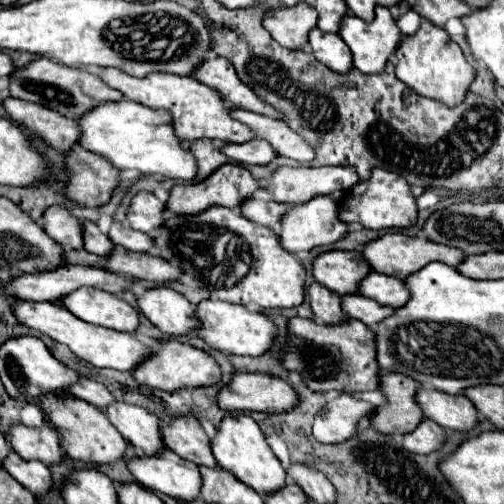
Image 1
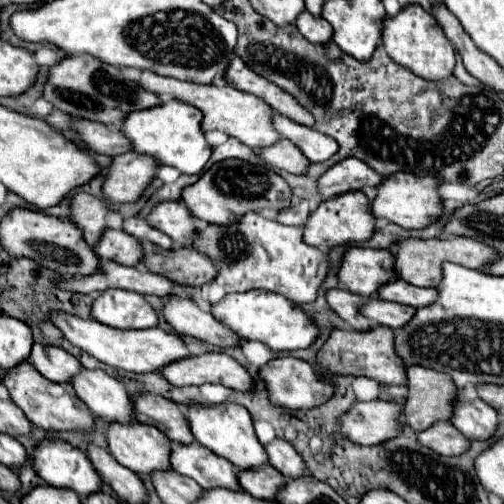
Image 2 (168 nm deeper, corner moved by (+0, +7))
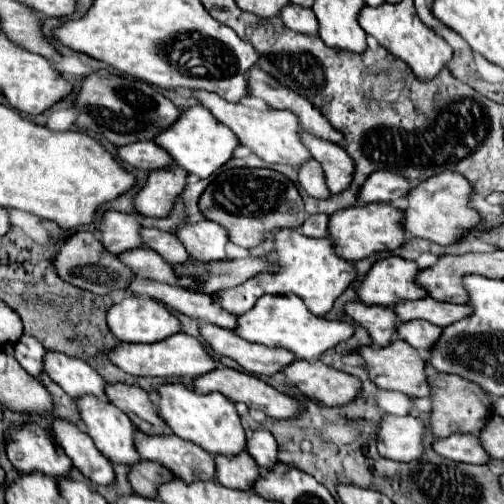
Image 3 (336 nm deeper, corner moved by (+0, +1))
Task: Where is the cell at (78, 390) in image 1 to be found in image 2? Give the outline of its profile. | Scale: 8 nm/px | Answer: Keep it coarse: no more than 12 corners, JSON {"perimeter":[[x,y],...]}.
{"perimeter":[[33,343],[29,363],[43,377],[67,383],[81,363],[61,347]]}

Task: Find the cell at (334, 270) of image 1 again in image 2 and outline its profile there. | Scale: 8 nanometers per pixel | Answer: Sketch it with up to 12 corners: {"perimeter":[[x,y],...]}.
{"perimeter":[[351,247],[339,283],[361,297],[399,279],[387,249]]}

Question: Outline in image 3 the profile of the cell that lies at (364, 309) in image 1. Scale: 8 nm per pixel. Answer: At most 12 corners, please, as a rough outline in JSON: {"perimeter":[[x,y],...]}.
{"perimeter":[[415,319],[397,325],[397,337],[419,351],[441,335],[441,327]]}

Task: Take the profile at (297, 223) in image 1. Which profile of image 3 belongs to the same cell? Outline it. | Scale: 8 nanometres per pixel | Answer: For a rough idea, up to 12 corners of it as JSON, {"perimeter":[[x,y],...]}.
{"perimeter":[[389,203],[329,215],[329,239],[345,261],[405,241],[403,211]]}

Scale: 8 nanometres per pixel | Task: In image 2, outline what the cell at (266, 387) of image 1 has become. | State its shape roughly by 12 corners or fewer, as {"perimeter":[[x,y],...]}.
{"perimeter":[[277,357],[261,367],[273,405],[311,409],[335,387],[307,361]]}

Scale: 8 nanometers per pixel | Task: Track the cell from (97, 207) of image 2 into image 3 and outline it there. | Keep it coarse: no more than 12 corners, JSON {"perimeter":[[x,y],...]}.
{"perimeter":[[129,213],[101,215],[101,243],[119,255],[141,243],[139,223]]}

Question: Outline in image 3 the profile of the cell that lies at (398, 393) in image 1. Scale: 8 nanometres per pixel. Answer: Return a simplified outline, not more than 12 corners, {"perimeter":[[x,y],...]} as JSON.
{"perimeter":[[427,367],[431,433],[477,433],[487,393]]}

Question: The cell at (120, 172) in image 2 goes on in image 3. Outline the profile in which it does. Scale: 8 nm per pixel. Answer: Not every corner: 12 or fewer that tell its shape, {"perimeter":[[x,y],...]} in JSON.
{"perimeter":[[177,165],[151,171],[133,197],[147,217],[167,217],[185,187]]}

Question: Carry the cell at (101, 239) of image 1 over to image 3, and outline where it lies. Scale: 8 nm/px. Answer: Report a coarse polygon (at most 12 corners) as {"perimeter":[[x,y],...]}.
{"perimeter":[[149,247],[119,255],[135,277],[193,287],[197,279],[177,277]]}

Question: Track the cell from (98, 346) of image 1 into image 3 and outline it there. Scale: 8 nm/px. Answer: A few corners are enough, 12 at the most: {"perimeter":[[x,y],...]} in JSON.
{"perimeter":[[185,333],[117,343],[109,361],[135,377],[197,377],[207,349]]}

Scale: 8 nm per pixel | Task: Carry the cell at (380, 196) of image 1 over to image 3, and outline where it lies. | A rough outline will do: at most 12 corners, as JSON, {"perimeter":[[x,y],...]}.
{"perimeter":[[455,171],[407,193],[411,237],[451,245],[479,221]]}

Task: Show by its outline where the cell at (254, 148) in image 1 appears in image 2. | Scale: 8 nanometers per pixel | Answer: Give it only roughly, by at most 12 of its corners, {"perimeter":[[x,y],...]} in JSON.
{"perimeter":[[283,139],[257,151],[269,165],[305,173],[309,159]]}

